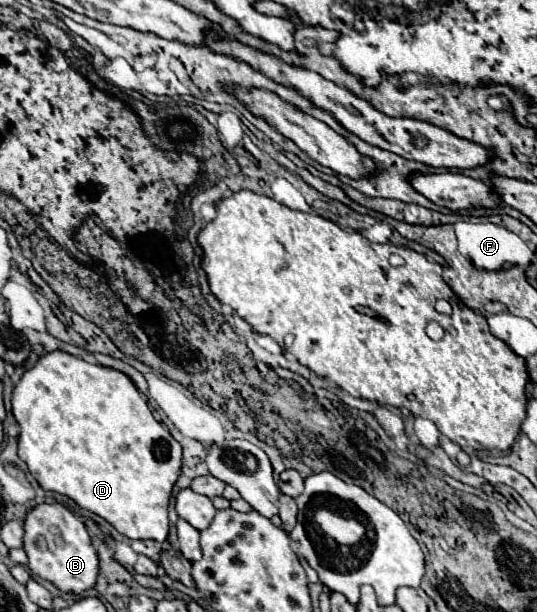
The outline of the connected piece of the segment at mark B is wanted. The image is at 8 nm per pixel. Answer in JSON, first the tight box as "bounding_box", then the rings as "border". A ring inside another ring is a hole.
{"bounding_box":[23,503,99,593],"border":[[[41,503],[35,505],[25,521],[25,535],[23,535],[23,551],[29,559],[29,569],[45,579],[51,581],[63,593],[83,593],[91,589],[99,577],[99,555],[91,541],[91,535],[85,529],[85,523],[79,521],[67,507],[59,503]]]}

